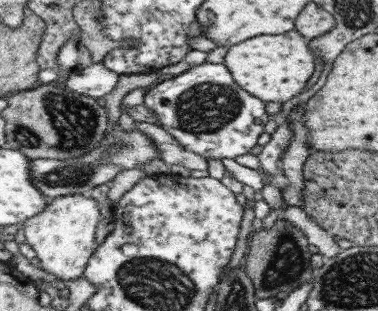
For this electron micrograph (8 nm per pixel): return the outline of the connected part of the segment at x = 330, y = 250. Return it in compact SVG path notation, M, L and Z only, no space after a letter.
M287 207L279 215L287 224L298 228L305 235L311 249L321 256L331 258L340 251L332 235L305 214L301 207Z

